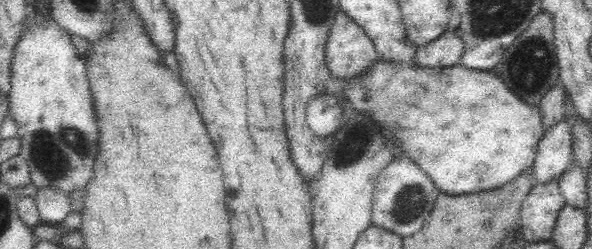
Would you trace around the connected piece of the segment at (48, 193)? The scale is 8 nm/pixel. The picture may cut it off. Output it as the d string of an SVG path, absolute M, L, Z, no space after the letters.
M40 188L35 197L42 224L60 226L71 212L66 194L56 188Z

